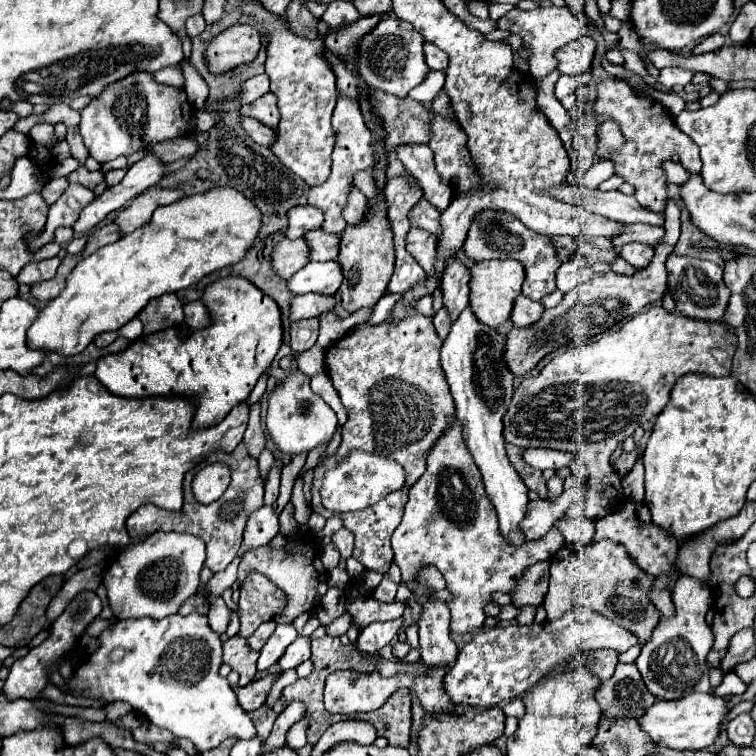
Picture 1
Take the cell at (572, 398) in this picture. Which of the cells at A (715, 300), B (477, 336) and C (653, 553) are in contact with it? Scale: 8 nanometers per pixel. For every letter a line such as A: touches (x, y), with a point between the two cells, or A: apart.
A: touches (696, 319)
B: touches (504, 415)
C: touches (605, 514)

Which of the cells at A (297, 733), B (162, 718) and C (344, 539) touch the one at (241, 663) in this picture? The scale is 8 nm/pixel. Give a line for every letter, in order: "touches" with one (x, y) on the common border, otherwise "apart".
A: apart
B: touches (221, 652)
C: apart

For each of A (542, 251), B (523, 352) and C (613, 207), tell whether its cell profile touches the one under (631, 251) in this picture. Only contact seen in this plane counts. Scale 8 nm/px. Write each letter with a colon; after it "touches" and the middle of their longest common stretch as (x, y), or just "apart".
A: apart
B: touches (649, 262)
C: apart

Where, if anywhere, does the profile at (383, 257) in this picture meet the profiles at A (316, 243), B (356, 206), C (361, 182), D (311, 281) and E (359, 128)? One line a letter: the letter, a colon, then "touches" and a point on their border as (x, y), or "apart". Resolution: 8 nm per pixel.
A: touches (339, 246)
B: touches (363, 216)
C: touches (375, 185)
D: touches (342, 273)
E: touches (377, 162)

